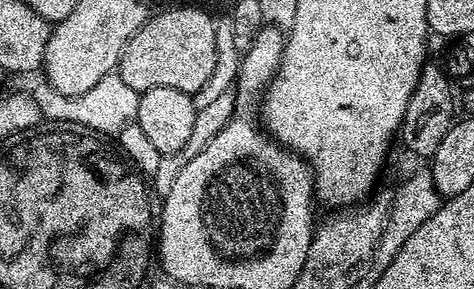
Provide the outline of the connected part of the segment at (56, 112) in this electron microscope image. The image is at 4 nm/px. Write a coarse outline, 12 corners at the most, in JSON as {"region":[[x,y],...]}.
{"region":[[117,73],[80,96],[38,80],[41,117],[107,136],[133,123],[140,95]]}

